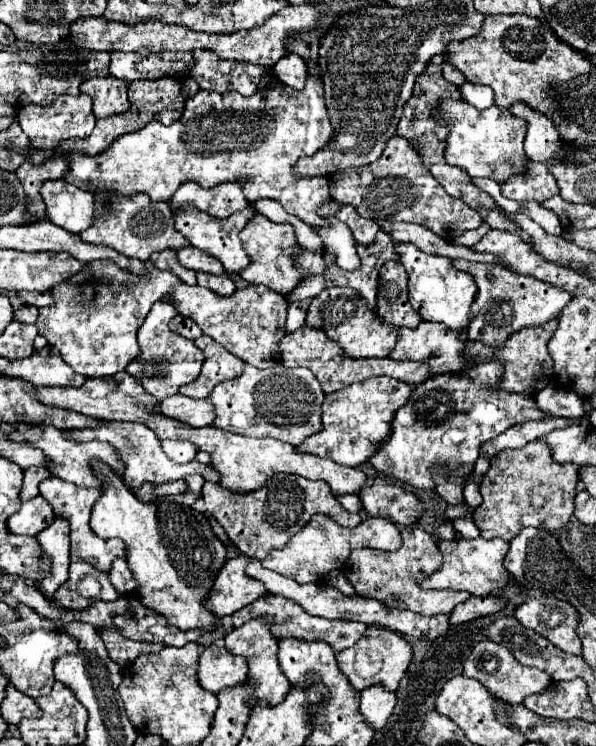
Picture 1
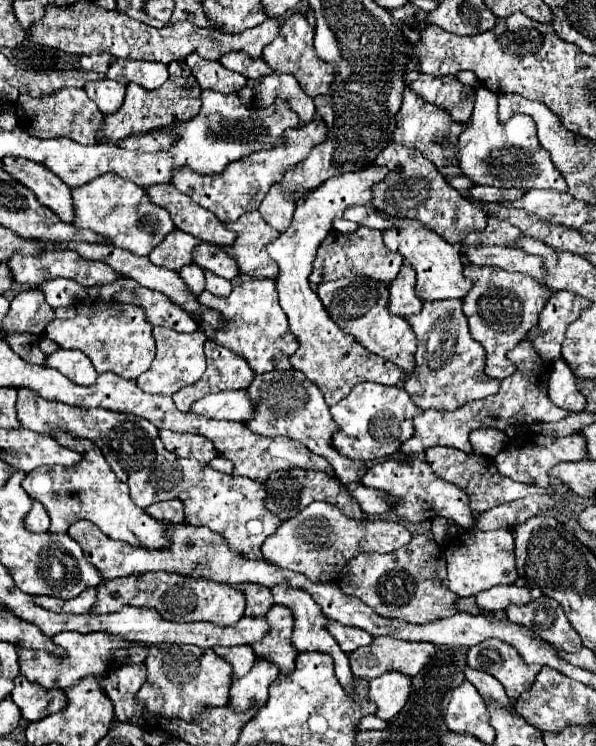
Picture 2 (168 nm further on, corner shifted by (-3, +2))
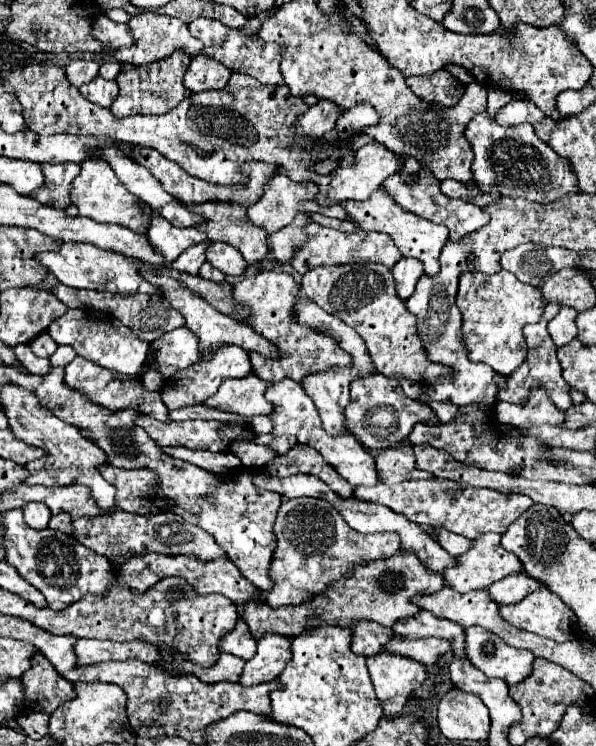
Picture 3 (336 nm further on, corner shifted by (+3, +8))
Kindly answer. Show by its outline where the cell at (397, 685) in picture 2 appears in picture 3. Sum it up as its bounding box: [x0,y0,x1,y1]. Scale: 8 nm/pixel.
[367,654,425,716]

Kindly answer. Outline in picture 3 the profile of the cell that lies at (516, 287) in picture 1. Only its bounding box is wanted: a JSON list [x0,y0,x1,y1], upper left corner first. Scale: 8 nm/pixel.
[457,270,545,376]

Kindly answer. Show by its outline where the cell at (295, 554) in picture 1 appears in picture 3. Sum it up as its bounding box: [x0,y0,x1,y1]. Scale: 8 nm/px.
[265,498,401,608]

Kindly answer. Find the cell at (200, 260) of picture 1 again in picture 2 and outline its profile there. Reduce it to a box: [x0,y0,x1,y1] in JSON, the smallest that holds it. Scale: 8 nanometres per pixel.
[193,242,239,280]

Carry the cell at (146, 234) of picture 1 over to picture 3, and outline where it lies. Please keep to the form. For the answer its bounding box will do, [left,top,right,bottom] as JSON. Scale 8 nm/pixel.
[71,160,151,234]

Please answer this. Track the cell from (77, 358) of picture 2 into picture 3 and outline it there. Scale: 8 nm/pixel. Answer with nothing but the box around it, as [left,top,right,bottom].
[49,346,77,366]

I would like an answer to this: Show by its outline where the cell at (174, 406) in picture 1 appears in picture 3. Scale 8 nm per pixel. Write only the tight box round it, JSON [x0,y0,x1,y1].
[203,374,271,416]

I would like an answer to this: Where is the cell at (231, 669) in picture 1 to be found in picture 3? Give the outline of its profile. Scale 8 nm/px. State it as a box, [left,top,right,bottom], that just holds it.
[219,620,257,660]

